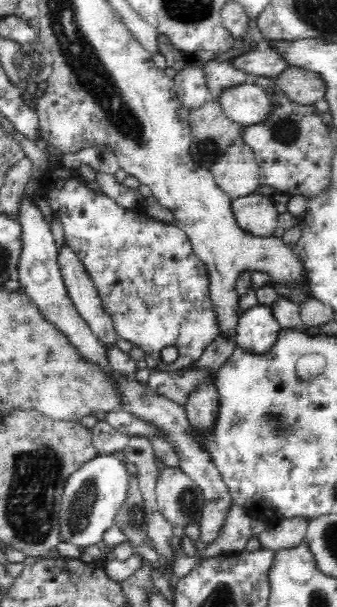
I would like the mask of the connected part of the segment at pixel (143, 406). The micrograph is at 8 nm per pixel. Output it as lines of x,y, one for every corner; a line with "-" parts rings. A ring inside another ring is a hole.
121,375
118,384
121,395
124,397
125,409
137,416
138,419
153,424
158,431
164,433
164,437
173,446
174,451
180,458
180,468
191,478
193,484
201,488
203,508
198,524
199,539
205,545
213,543
220,534
233,501
219,470
209,458
209,454
193,440
185,407
167,400
166,397
157,395
147,384
141,385
138,380
133,380
132,377

